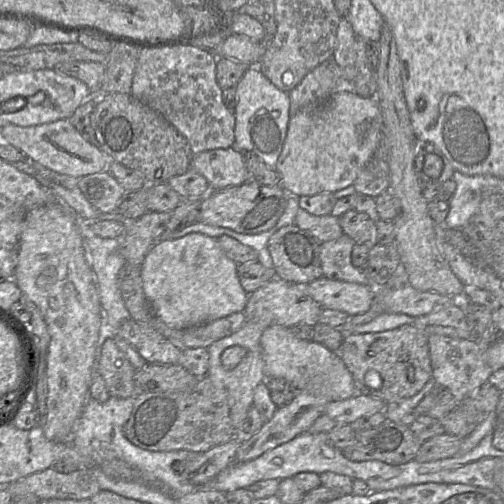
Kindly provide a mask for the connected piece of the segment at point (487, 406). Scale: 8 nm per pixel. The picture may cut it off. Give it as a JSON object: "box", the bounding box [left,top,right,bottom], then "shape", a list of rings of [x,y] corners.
{"box":[415,381,501,438],"shape":[[[488,381],[475,389],[467,398],[456,399],[451,392],[442,386],[435,386],[415,407],[421,415],[436,418],[443,425],[445,432],[460,438],[470,435],[492,412],[500,399],[501,391]]]}

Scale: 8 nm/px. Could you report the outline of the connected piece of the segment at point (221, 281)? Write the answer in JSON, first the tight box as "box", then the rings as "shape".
{"box":[141,233,249,329],"shape":[[[189,233],[176,239],[160,240],[151,247],[141,265],[142,287],[153,313],[162,322],[175,329],[185,329],[244,311],[249,294],[240,284],[237,268],[238,264],[219,247],[217,238]]]}

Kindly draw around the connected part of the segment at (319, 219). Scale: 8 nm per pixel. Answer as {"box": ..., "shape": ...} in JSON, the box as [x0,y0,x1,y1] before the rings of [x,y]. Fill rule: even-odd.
{"box":[295,208,344,243],"shape":[[[302,208],[297,211],[295,224],[321,243],[335,240],[344,234],[339,218],[331,215],[312,215]]]}

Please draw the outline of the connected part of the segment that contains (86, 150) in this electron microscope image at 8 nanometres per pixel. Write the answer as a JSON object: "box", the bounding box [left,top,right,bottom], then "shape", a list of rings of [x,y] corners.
{"box":[2,119,109,179],"shape":[[[69,119],[26,127],[7,124],[2,129],[2,136],[5,143],[18,149],[24,156],[58,174],[75,179],[106,171],[109,167],[102,152],[86,141]]]}

